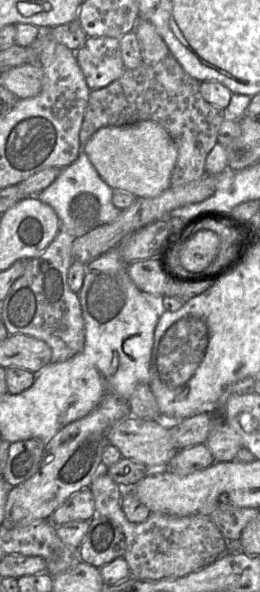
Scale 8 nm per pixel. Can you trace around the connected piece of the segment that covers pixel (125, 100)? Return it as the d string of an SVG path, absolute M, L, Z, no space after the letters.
M171 55L154 65L143 63L135 69L125 69L116 81L104 88L90 91L79 133L81 151L90 137L101 128L153 121L167 130L177 147L177 161L170 177L171 187L186 185L202 178L206 175L206 158L216 145L218 130L228 114L225 109L212 105L202 97L200 83L189 76Z

